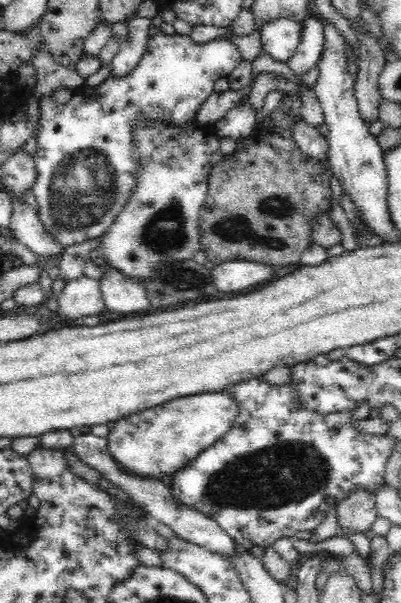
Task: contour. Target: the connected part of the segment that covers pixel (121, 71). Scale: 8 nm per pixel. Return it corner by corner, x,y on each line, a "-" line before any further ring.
134,18
127,27
127,35
112,60
114,76
122,78
128,76
130,71
138,65
145,52
151,27
150,18

